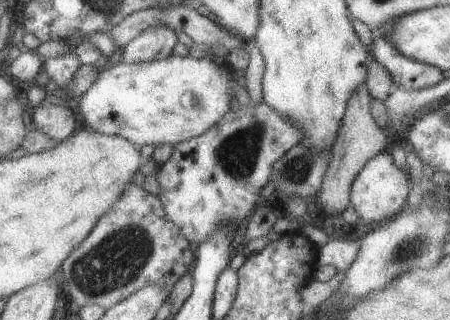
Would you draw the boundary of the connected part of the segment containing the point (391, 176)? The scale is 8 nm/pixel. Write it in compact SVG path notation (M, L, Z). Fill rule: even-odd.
M388 150L377 153L375 157L371 157L369 161L365 161L365 165L350 186L350 203L355 209L360 221L365 224L374 224L383 221L383 219L390 220L401 212L401 209L406 207L407 193L411 188L407 173L397 167L393 163Z

